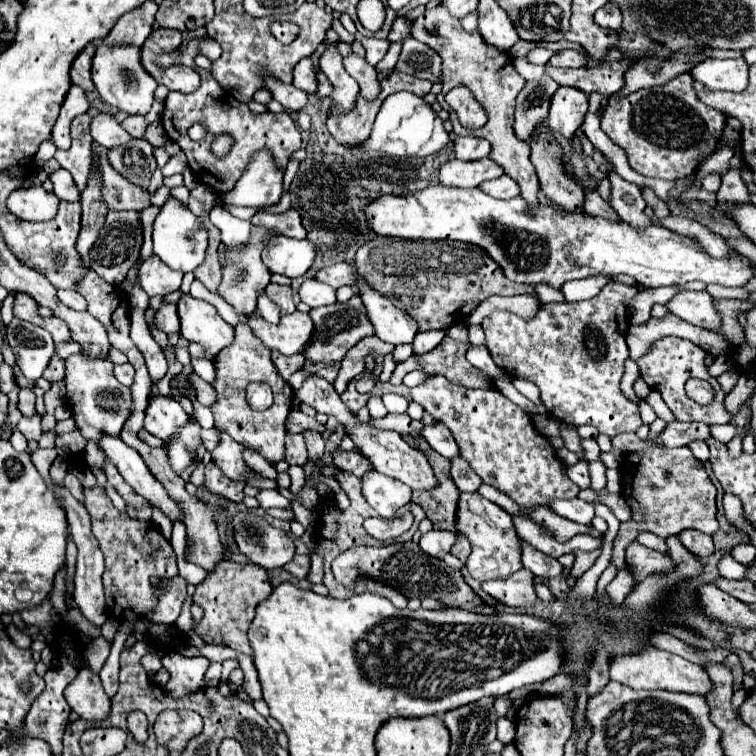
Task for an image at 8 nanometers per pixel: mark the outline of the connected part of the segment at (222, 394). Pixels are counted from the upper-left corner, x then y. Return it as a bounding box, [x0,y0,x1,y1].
[211,320,293,464]

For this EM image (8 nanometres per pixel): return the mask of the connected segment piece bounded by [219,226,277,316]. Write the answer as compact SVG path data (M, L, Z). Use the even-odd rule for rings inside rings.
M253 226L251 228L251 238L249 238L249 246L245 246L245 250L241 250L241 254L229 254L227 250L225 250L225 254L227 254L227 266L223 268L223 280L221 280L221 286L219 286L219 294L221 294L221 298L225 298L241 316L243 314L249 314L249 312L253 312L255 310L255 300L257 300L257 294L261 292L261 290L265 290L265 286L269 284L269 270L265 270L265 264L261 262L261 252L263 252L263 248L267 246L267 242L269 242L269 238L273 236L273 234L277 234L277 232L273 232L273 230L267 230L267 228L259 228L259 226Z

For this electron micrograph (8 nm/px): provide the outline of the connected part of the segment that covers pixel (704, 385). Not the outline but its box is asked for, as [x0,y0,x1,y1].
[685,378,715,404]

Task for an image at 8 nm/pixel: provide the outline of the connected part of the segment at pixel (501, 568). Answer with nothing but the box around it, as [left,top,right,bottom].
[455,494,523,582]

